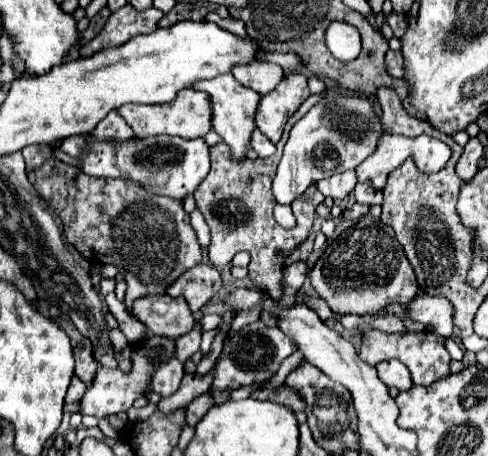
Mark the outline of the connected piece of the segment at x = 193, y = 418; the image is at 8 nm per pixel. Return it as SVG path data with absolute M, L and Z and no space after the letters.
M206 392L206 394L198 396L192 404L188 404L188 406L184 408L184 414L186 414L186 424L188 424L188 426L196 426L196 424L202 420L202 416L204 416L210 408L212 408L212 398L210 398L210 392Z

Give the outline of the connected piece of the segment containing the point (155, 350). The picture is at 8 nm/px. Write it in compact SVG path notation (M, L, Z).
M146 336L136 346L132 346L132 370L130 372L122 372L120 368L116 368L116 370L108 370L104 366L98 368L90 388L86 390L86 394L80 402L80 412L96 416L96 418L126 412L134 404L136 398L146 394L146 390L150 388L150 380L152 380L154 372L158 370L158 366L162 362L168 362L174 356L176 356L176 344L174 344L172 338Z

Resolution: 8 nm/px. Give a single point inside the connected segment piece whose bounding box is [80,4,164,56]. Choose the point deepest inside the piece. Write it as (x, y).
(124, 24)

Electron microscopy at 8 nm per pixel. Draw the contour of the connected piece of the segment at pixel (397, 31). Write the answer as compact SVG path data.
M392 12L392 14L386 16L386 22L388 22L390 28L394 30L394 36L396 36L396 38L402 38L402 36L404 36L404 30L406 30L404 18L398 18L398 16Z

